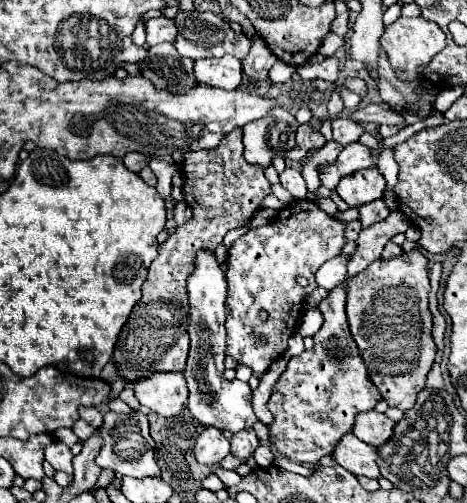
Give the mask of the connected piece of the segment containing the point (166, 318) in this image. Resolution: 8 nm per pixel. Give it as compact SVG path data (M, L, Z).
M233 130L227 136L223 136L223 140L219 142L217 148L185 152L185 156L183 156L183 166L181 166L183 200L191 206L193 218L189 222L185 222L183 226L177 226L175 234L171 234L169 240L159 246L159 256L153 260L153 264L149 268L149 276L143 284L143 296L135 304L127 324L123 326L123 330L119 334L115 354L113 354L113 362L117 364L119 376L125 378L127 382L147 378L153 372L183 372L187 352L189 352L189 340L187 340L189 300L187 300L187 286L185 284L187 284L187 276L191 276L191 272L195 270L197 250L207 248L207 250L215 252L218 245L223 242L223 236L229 230L243 228L245 222L255 216L263 198L267 194L271 194L271 184L263 176L263 170L257 164L247 164L247 160L243 158L241 136L243 136L241 130Z

